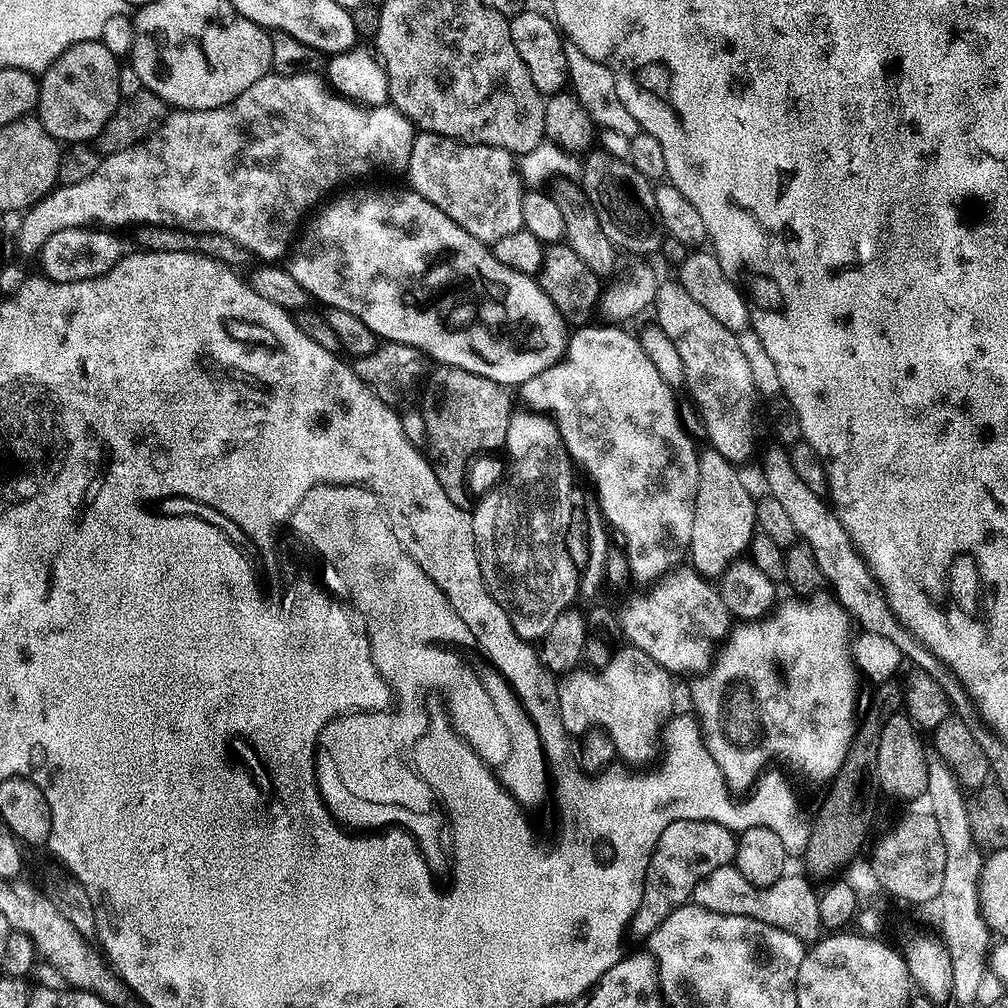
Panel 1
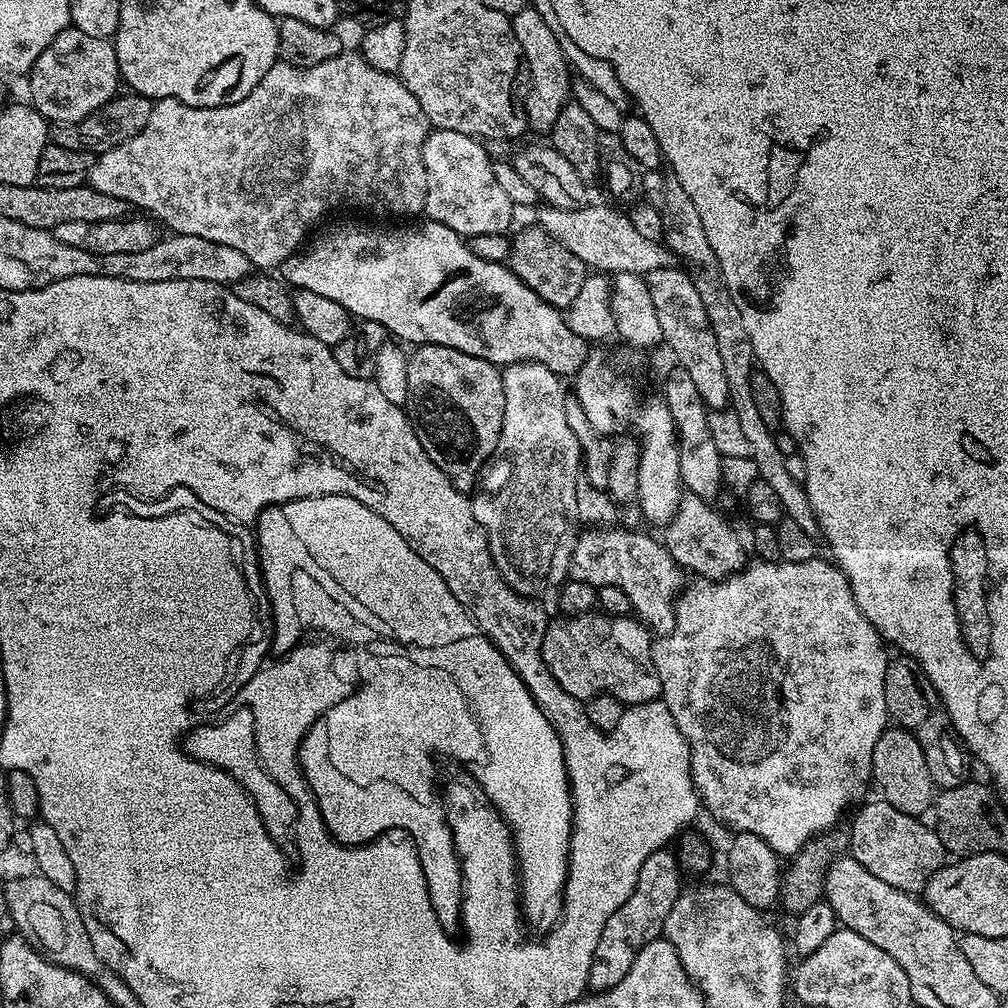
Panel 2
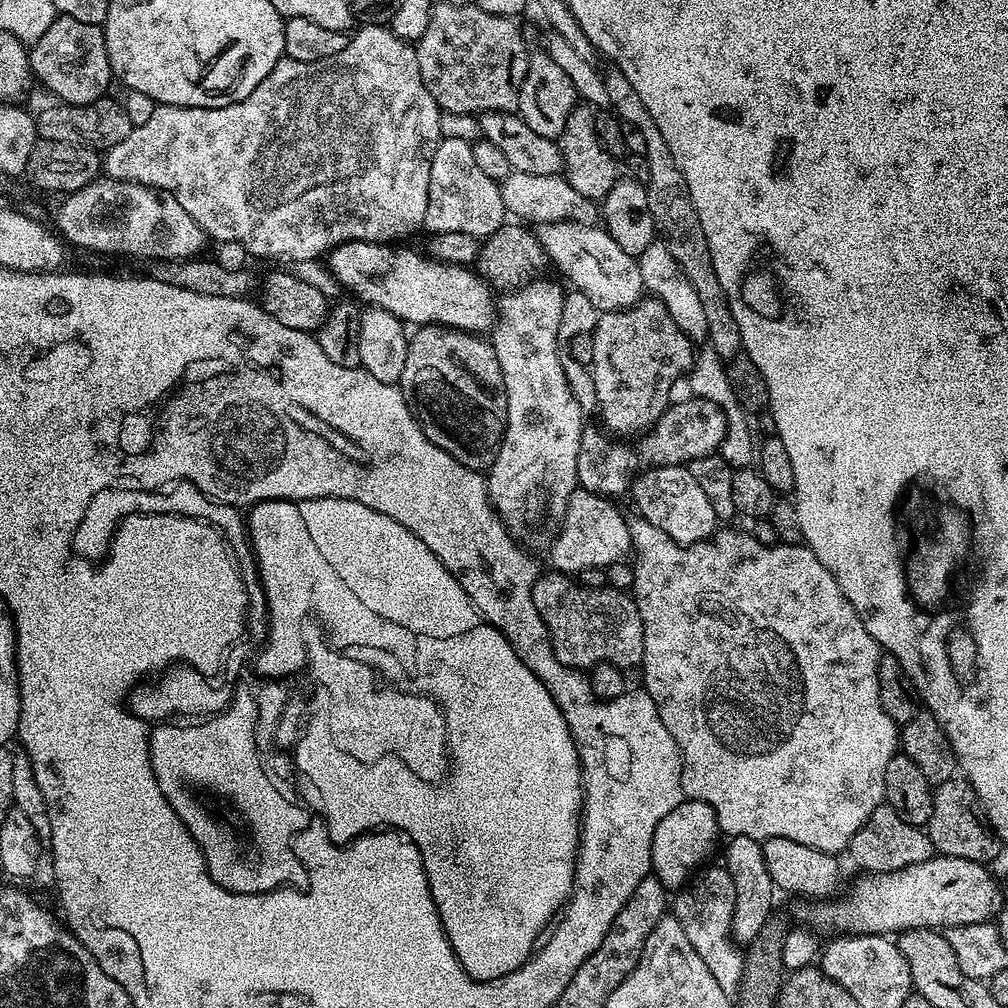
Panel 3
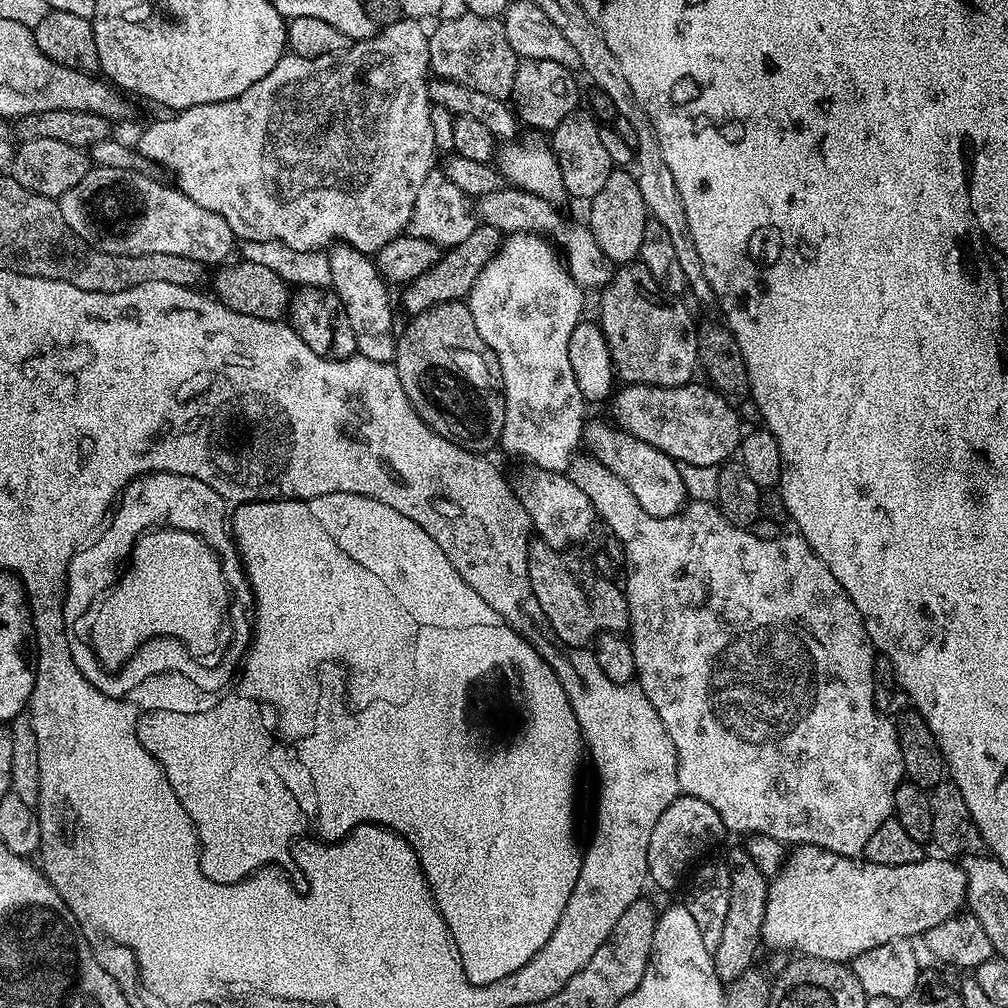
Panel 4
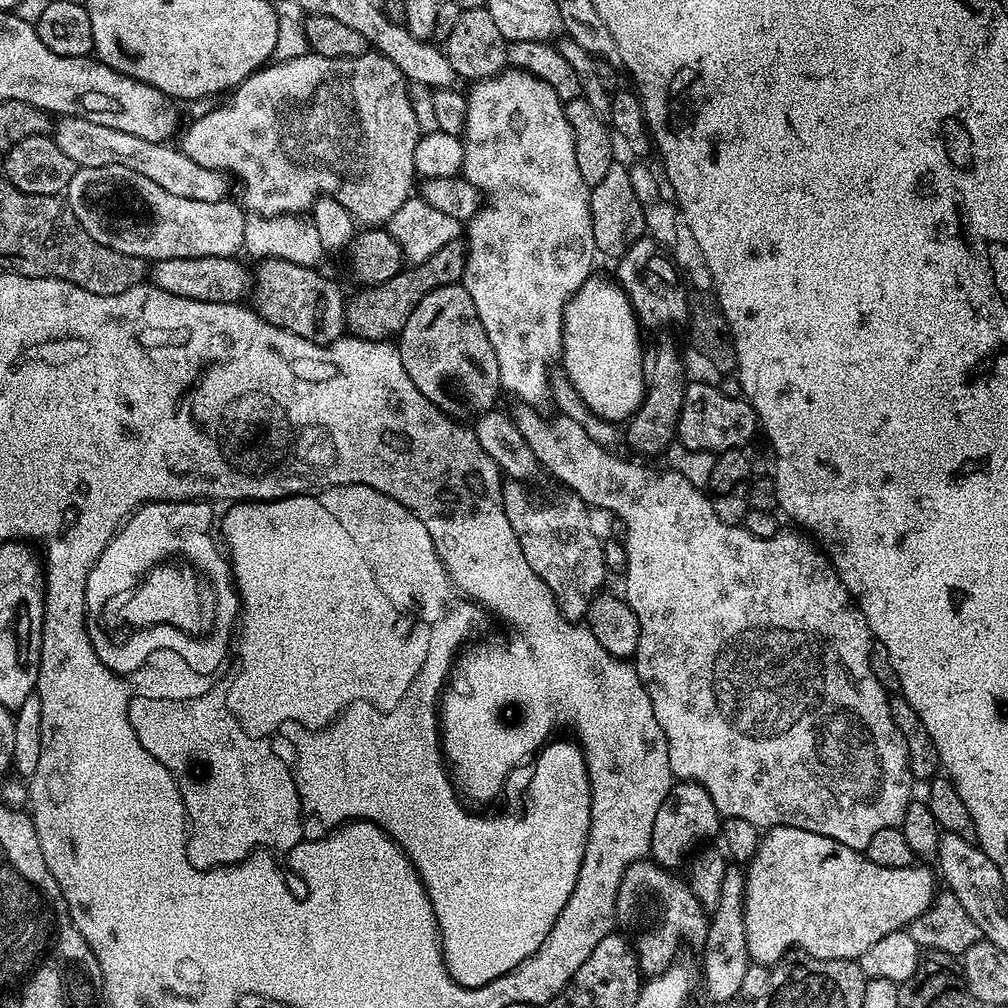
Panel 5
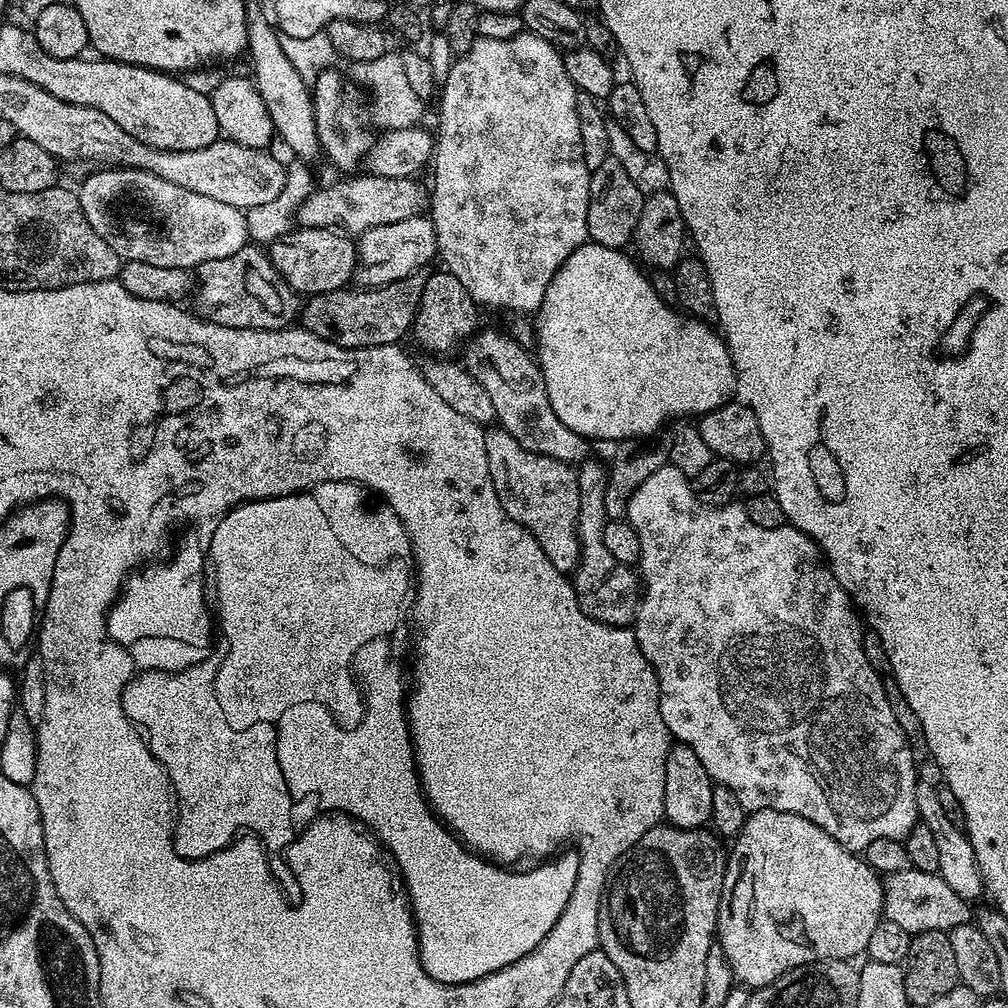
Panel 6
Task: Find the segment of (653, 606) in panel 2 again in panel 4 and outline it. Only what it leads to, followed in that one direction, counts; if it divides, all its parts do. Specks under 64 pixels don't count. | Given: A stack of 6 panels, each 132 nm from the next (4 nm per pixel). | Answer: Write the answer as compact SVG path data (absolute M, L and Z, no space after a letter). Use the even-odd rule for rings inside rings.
M528 466L524 477L515 481L515 491L518 493L522 506L526 510L531 527L541 535L540 538L549 547L562 550L573 545L572 542L584 540L594 521L594 509L590 498L564 472L551 472L545 468Z

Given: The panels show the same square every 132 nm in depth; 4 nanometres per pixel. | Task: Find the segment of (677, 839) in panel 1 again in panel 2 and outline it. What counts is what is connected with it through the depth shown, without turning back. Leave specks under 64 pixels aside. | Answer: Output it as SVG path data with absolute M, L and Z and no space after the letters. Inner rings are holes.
M667 847L658 848L654 854L650 854L650 858L642 862L636 889L630 898L626 898L626 902L622 902L622 906L618 906L618 910L614 910L614 914L610 914L606 926L602 926L602 938L598 938L588 978L588 987L593 993L605 992L618 986L618 982L630 974L630 966L634 966L634 958L642 946L661 939L666 914L670 914L670 909L682 891L682 869L677 853L668 851Z

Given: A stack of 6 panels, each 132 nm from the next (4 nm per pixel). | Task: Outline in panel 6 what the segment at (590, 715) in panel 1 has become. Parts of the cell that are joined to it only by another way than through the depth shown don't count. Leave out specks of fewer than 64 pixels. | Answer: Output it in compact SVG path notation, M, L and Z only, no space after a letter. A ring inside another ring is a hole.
M492 426L484 433L486 442L486 462L490 466L490 478L498 494L498 502L505 514L516 524L526 528L542 546L542 554L554 564L558 571L565 574L575 573L576 564L580 561L580 543L576 533L576 519L580 509L580 495L576 481L576 468L571 463L555 460L546 454L526 450L504 428Z

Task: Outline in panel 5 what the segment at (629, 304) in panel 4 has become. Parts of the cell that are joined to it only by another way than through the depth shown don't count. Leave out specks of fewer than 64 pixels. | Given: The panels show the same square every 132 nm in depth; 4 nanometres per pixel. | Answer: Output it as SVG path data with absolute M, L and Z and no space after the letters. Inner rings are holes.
M641 238L619 257L615 283L628 296L632 312L641 329L668 328L671 324L683 325L690 316L690 303L684 288L680 285L680 276L674 265L668 261L663 247L651 238Z

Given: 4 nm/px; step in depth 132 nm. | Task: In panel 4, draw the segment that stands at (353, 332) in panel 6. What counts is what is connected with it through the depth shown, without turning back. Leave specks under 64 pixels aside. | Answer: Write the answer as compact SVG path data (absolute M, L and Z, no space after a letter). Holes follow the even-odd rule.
M483 222L477 223L476 229L470 234L470 238L466 238L463 242L458 242L453 248L447 249L441 255L438 262L434 262L434 266L430 266L430 270L426 270L426 274L418 274L418 278L414 278L410 283L403 285L404 292L404 308L408 311L409 317L422 314L426 310L430 310L439 304L445 304L451 300L463 301L467 297L468 291L474 286L474 282L478 278L478 274L482 274L482 270L486 266L486 262L490 262L495 258L496 253L500 251L502 243L502 233L492 225Z

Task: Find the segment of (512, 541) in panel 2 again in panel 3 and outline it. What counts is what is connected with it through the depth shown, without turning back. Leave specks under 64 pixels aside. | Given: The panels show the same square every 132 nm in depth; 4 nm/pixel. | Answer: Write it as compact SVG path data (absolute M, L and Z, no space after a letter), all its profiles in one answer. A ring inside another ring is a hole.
M533 278L519 288L505 291L501 300L499 297L498 315L490 329L490 343L496 352L506 386L508 418L496 461L486 472L488 499L504 521L504 525L508 527L508 533L512 535L513 540L528 550L547 549L556 539L560 523L564 521L568 500L578 488L576 471L579 438L586 425L586 413L571 393L559 362L562 348L556 340L566 292L554 281L540 279L544 278Z

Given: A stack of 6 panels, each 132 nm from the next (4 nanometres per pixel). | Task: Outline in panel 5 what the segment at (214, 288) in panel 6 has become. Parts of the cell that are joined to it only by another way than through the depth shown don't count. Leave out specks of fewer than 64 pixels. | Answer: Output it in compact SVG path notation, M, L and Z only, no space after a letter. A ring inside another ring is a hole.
M264 258L254 268L250 300L254 311L266 322L287 332L298 334L315 344L333 344L345 335L344 305L346 296L332 280L327 280L315 267L295 264L278 258Z

